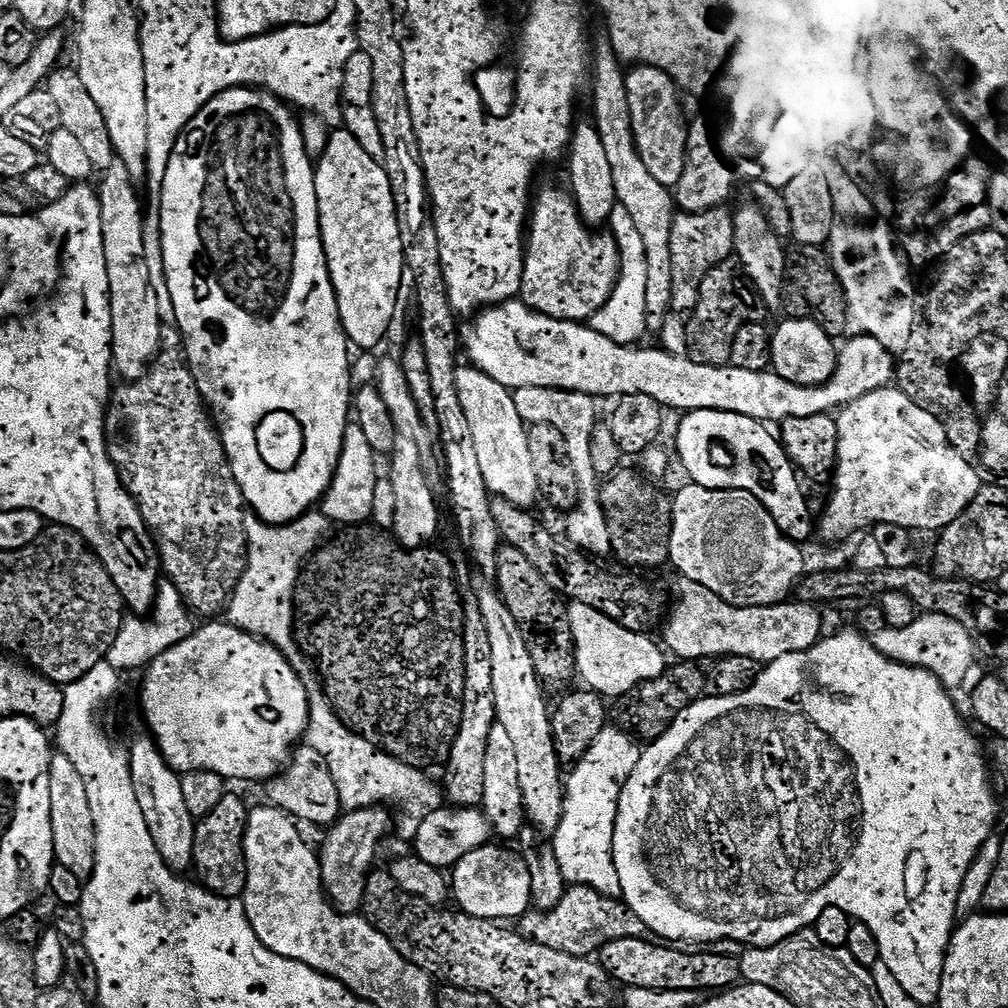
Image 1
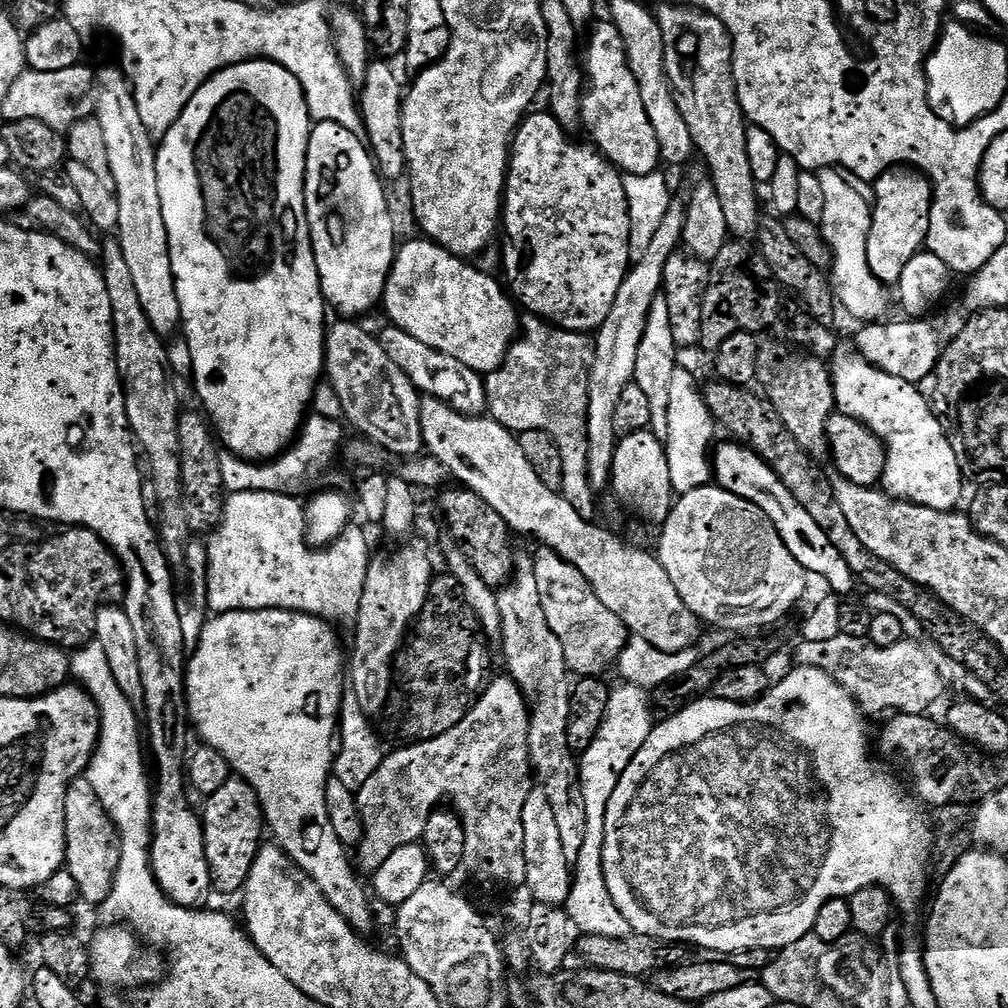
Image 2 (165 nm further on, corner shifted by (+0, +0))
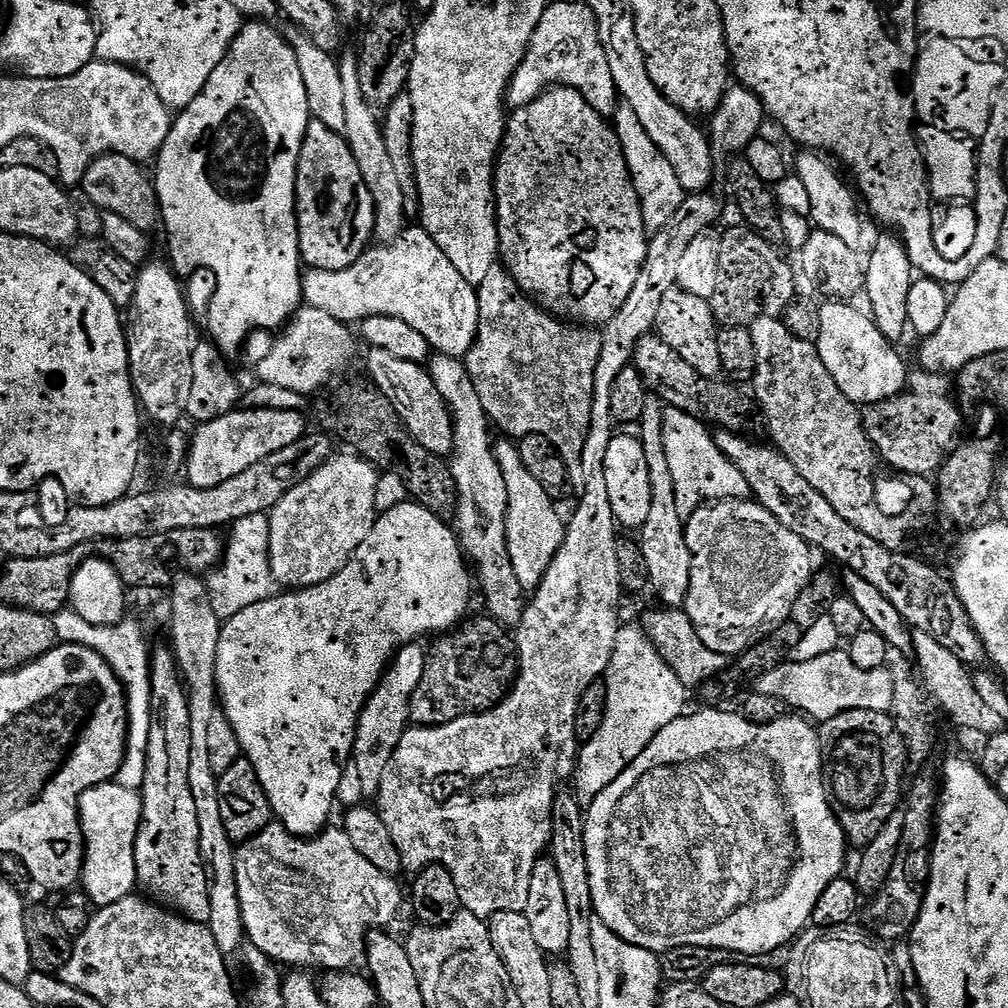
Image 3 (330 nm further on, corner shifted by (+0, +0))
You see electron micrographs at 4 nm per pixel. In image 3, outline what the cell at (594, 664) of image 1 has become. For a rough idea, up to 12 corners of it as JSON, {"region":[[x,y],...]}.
{"region":[[511,439],[493,452],[506,478],[508,553],[540,587],[566,520]]}

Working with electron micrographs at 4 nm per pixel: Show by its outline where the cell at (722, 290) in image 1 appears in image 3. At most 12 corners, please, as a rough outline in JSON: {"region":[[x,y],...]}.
{"region":[[747,226],[722,236],[720,328],[783,317],[792,268]]}

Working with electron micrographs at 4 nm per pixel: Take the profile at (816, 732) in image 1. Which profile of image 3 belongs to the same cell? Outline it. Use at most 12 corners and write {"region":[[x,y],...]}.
{"region":[[716,706],[587,805],[594,916],[657,954],[809,927],[820,733]]}

